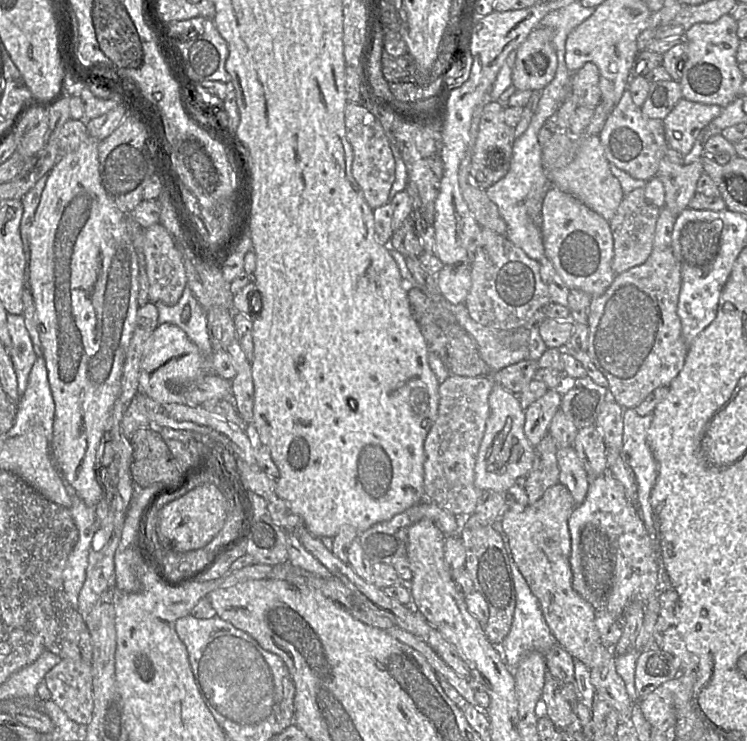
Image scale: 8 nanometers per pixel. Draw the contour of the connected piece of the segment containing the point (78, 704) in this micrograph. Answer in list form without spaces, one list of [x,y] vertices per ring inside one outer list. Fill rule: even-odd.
[[[62,659],[43,681],[53,701],[69,719],[87,725],[92,719],[94,700],[91,663]]]

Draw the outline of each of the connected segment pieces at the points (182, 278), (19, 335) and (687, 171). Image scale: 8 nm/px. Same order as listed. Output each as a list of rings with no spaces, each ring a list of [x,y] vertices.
[[[160,223],[143,230],[143,252],[149,283],[149,302],[162,302],[168,306],[177,304],[187,286],[187,277],[182,255],[176,249],[171,235]]]
[[[8,314],[5,324],[12,340],[9,356],[16,372],[18,380],[17,391],[20,400],[27,389],[28,377],[37,356],[25,326],[24,316],[22,314]]]
[[[665,157],[660,161],[656,178],[665,189],[665,204],[675,215],[689,208],[689,202],[696,194],[696,185],[704,173],[702,161],[688,164],[677,164],[668,161]]]

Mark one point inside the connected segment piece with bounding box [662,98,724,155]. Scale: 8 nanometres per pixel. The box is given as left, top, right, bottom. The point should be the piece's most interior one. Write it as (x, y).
(682, 126)

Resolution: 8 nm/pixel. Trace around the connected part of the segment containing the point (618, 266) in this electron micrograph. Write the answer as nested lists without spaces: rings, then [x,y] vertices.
[[[638,188],[626,193],[609,221],[613,236],[612,269],[617,275],[632,267],[643,264],[650,256],[654,247],[656,222],[660,208],[651,204],[645,197],[644,188]]]

